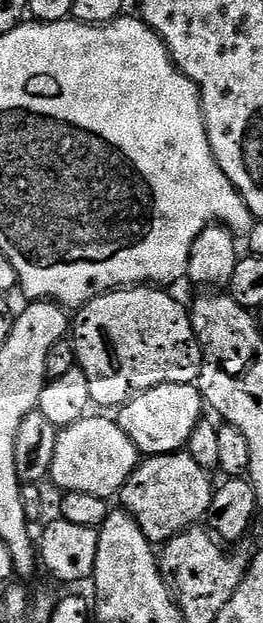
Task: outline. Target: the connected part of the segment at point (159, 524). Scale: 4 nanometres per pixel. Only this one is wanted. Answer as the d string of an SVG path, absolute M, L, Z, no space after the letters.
M175 452L172 454L154 454L145 457L136 467L136 471L126 480L126 484L118 495L119 505L138 524L149 542L163 544L179 534L189 526L199 523L200 517L205 517L212 504L212 492L214 482L208 479L205 467L198 460L194 460L187 452Z

